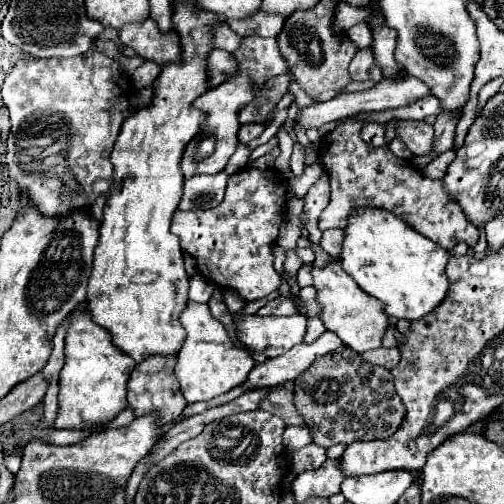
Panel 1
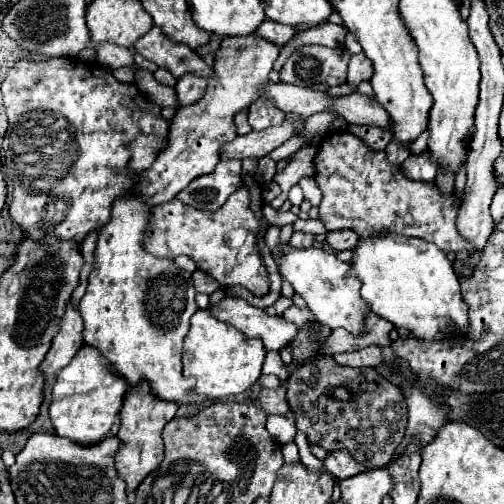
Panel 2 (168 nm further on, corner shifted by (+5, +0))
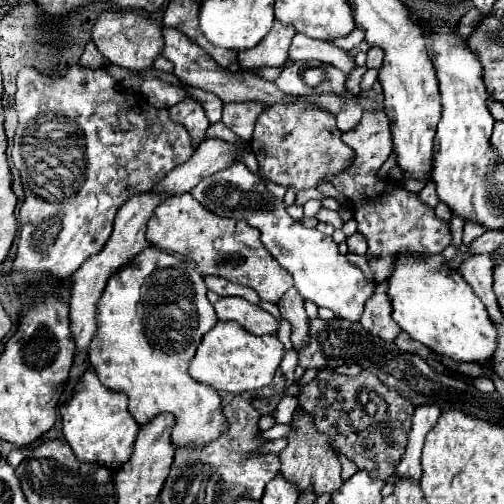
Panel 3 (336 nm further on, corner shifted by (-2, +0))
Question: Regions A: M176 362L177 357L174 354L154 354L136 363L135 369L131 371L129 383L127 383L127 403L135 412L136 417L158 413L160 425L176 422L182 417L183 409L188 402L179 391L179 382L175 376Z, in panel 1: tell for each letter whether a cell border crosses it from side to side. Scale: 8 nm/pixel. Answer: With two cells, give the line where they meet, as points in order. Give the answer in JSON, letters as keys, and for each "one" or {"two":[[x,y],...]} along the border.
{"A":"one"}

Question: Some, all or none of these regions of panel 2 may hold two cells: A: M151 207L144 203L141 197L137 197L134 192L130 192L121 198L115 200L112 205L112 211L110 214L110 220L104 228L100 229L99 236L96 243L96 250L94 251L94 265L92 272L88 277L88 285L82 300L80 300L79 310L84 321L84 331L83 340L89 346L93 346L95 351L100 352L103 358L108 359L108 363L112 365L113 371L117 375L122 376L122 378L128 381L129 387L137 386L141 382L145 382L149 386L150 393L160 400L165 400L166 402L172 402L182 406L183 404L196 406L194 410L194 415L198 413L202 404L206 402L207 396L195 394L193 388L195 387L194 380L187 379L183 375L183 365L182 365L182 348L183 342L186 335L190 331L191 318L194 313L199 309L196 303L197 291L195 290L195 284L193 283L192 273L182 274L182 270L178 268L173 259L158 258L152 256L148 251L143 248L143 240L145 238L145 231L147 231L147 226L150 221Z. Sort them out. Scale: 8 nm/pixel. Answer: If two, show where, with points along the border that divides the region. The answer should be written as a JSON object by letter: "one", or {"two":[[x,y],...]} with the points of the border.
{"A":"one"}

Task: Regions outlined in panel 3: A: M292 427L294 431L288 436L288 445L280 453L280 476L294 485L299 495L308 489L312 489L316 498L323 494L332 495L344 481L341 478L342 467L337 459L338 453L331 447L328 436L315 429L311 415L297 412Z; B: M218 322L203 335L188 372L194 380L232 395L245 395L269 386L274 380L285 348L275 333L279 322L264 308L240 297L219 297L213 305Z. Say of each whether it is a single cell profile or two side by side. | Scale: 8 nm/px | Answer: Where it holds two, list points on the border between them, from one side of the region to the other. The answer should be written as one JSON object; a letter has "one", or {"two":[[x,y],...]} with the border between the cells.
{"A":"one","B":{"two":[[218,320],[232,319],[257,335],[275,335]]}}

